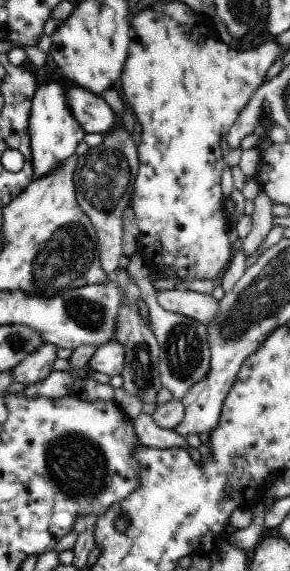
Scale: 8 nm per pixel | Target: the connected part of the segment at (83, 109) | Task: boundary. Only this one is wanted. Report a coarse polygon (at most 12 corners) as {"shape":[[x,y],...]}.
{"shape":[[65,89],[67,106],[86,133],[107,134],[118,117],[101,97]]}

